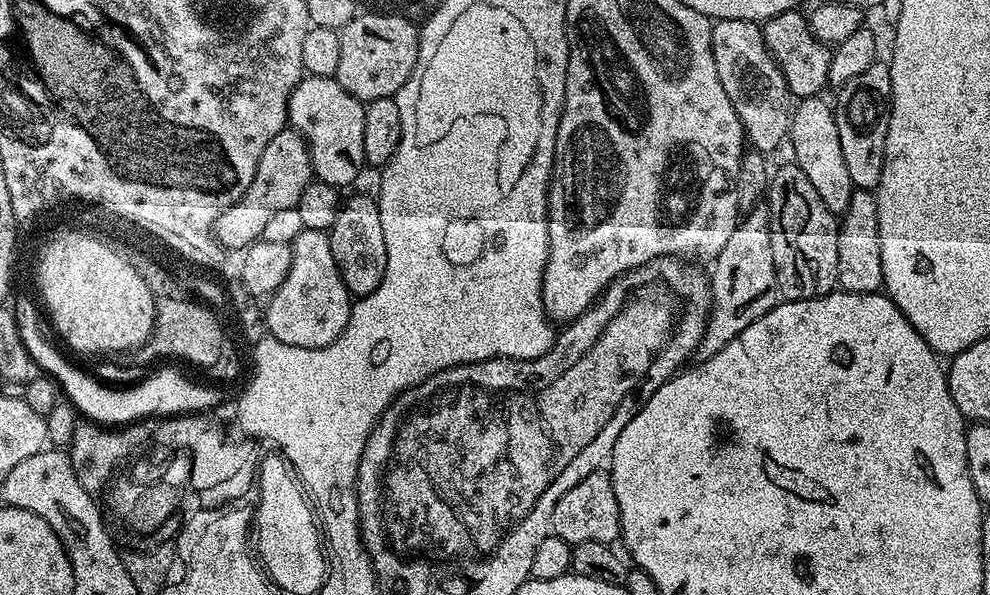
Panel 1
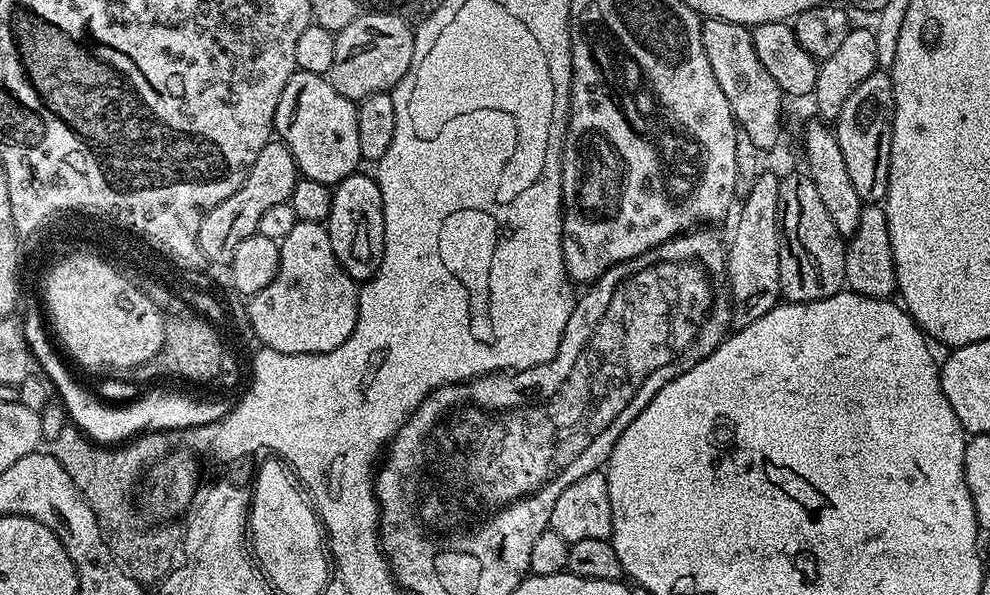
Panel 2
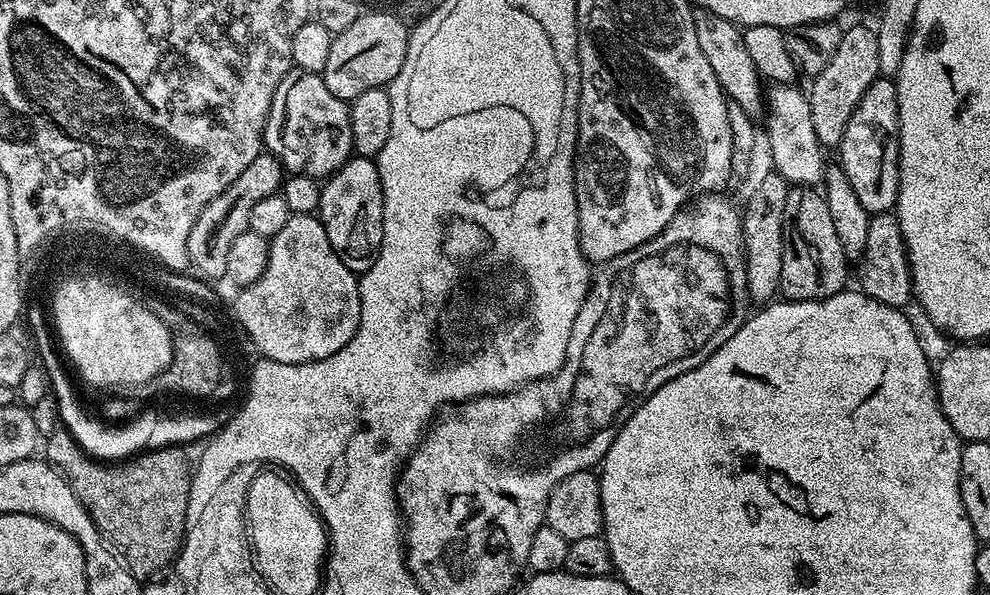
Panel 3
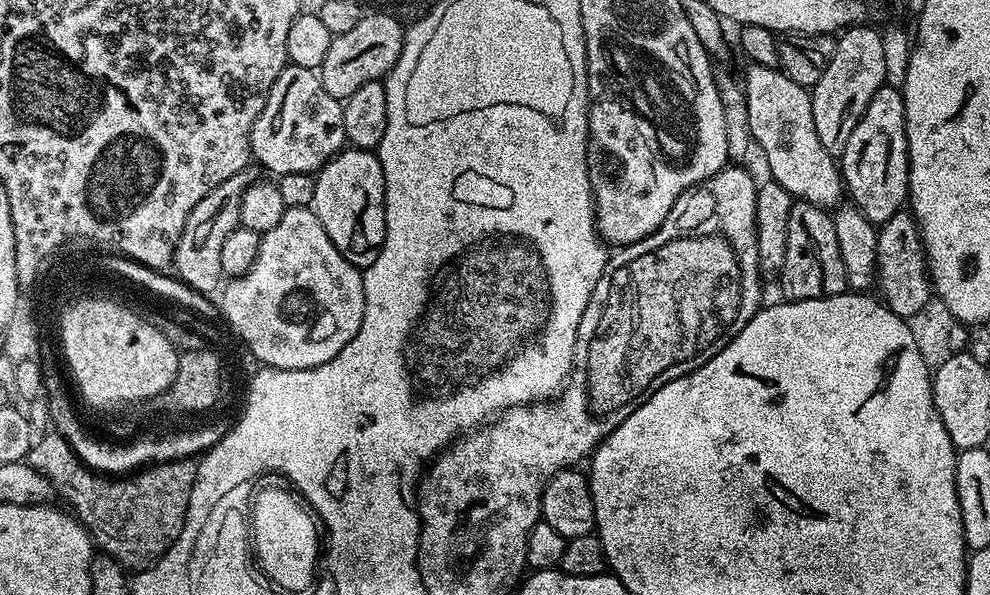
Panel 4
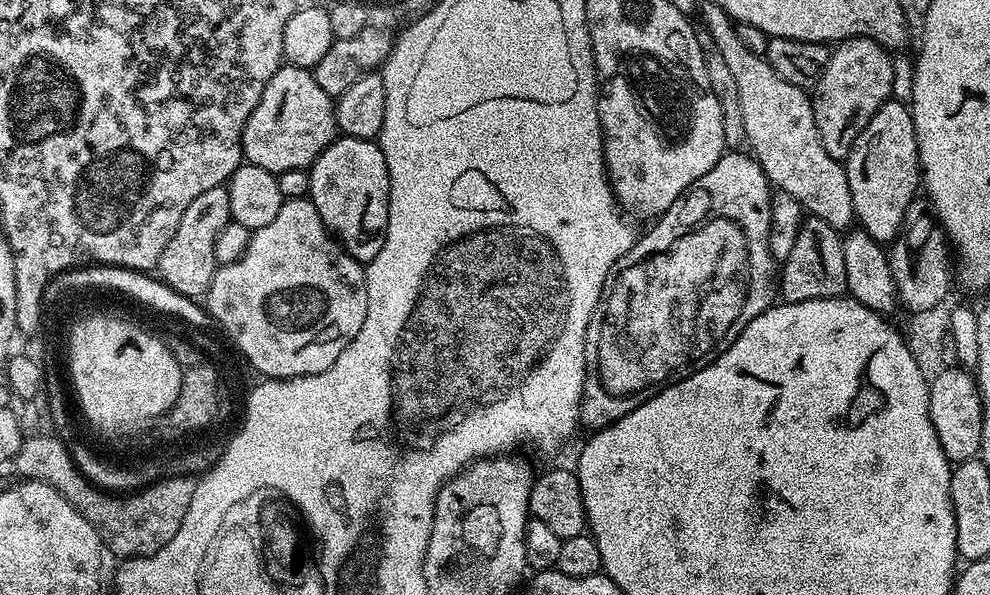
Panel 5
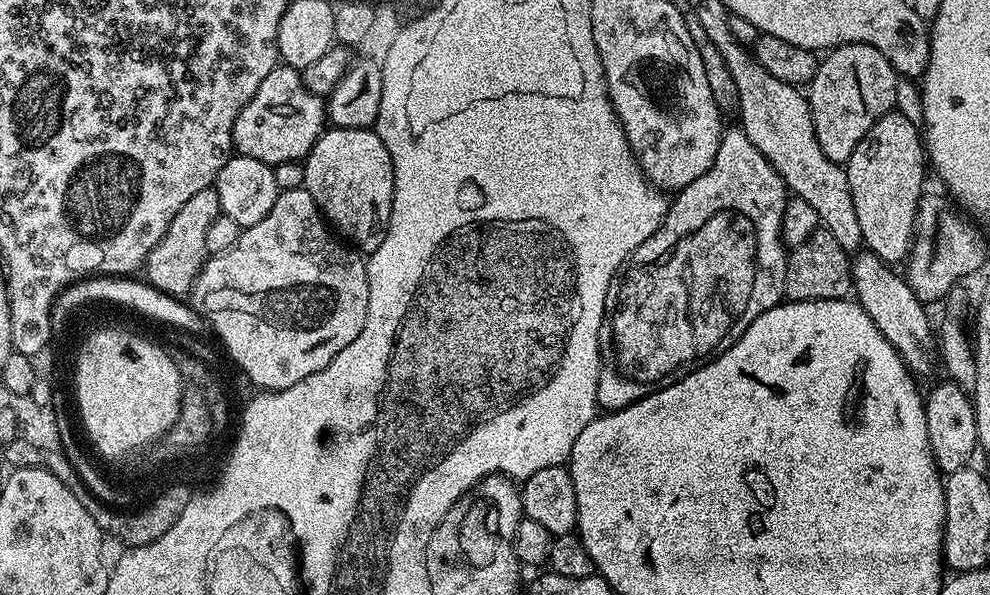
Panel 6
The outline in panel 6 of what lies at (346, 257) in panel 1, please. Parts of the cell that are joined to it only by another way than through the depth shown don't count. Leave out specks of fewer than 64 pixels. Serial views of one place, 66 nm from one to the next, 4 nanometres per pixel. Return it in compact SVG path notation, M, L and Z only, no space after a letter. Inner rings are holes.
M329 127L314 142L303 165L303 188L314 198L325 221L353 249L364 254L378 250L386 238L394 194L392 155L380 135L372 128Z

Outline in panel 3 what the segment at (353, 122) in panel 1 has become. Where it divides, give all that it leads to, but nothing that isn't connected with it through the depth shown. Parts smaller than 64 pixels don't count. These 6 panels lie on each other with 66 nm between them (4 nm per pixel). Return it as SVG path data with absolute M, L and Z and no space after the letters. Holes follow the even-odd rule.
M292 67L286 78L278 82L278 90L274 90L274 102L264 127L264 148L279 158L285 173L317 178L332 176L354 155L348 105L349 101L334 98L326 90L321 73Z

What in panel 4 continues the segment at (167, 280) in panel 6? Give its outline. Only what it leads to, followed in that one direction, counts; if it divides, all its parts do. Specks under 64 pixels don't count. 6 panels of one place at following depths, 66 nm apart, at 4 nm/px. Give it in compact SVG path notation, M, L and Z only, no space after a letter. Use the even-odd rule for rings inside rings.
M249 166L238 170L234 178L226 178L194 210L190 210L190 218L186 218L186 226L176 243L176 253L172 255L172 268L175 275L182 283L189 284L194 290L207 294L214 293L222 284L222 246L226 242L226 237L241 227L240 215L242 214L243 195L249 187L258 180L257 169Z

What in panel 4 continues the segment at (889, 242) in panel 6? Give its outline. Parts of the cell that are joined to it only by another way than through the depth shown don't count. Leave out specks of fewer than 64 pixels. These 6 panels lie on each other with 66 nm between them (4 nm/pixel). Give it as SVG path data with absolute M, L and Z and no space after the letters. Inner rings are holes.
M885 86L870 98L866 114L862 114L858 126L854 126L854 134L850 134L850 142L846 142L846 150L838 158L838 167L851 203L871 224L885 224L905 207L908 200L908 143L901 89Z

